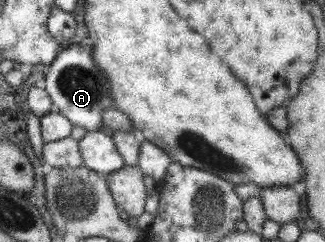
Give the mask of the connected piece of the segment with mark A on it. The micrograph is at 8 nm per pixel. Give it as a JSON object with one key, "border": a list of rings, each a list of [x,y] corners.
{"border":[[[69,44],[45,69],[44,82],[43,89],[57,111],[68,118],[73,126],[82,127],[87,132],[97,130],[102,125],[103,111],[113,105],[109,82],[95,64],[94,53],[89,51],[89,47]]]}

